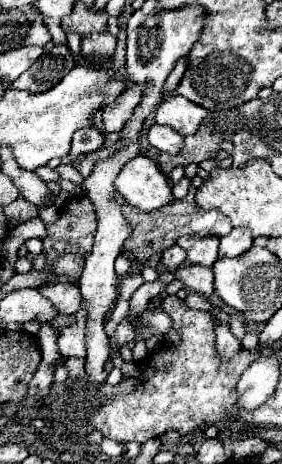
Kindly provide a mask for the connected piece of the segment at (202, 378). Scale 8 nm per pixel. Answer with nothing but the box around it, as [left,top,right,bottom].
[88,296,260,444]

